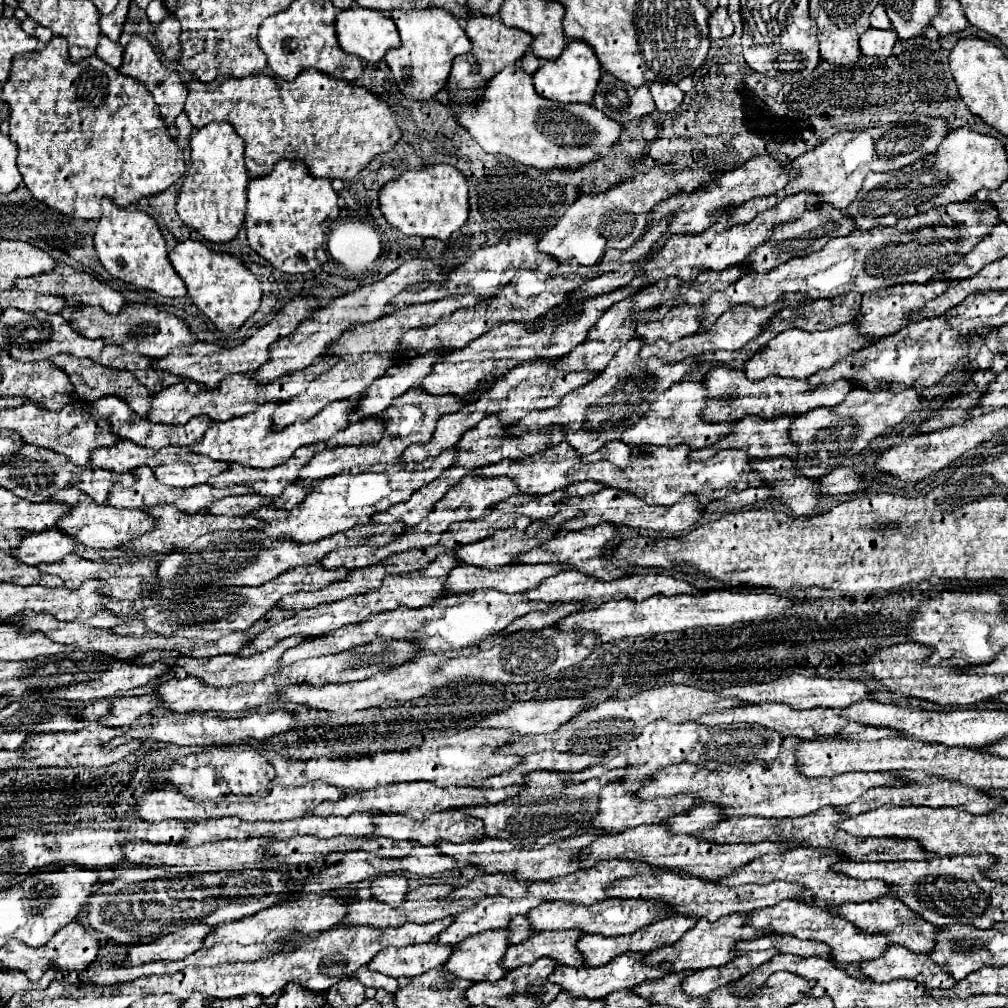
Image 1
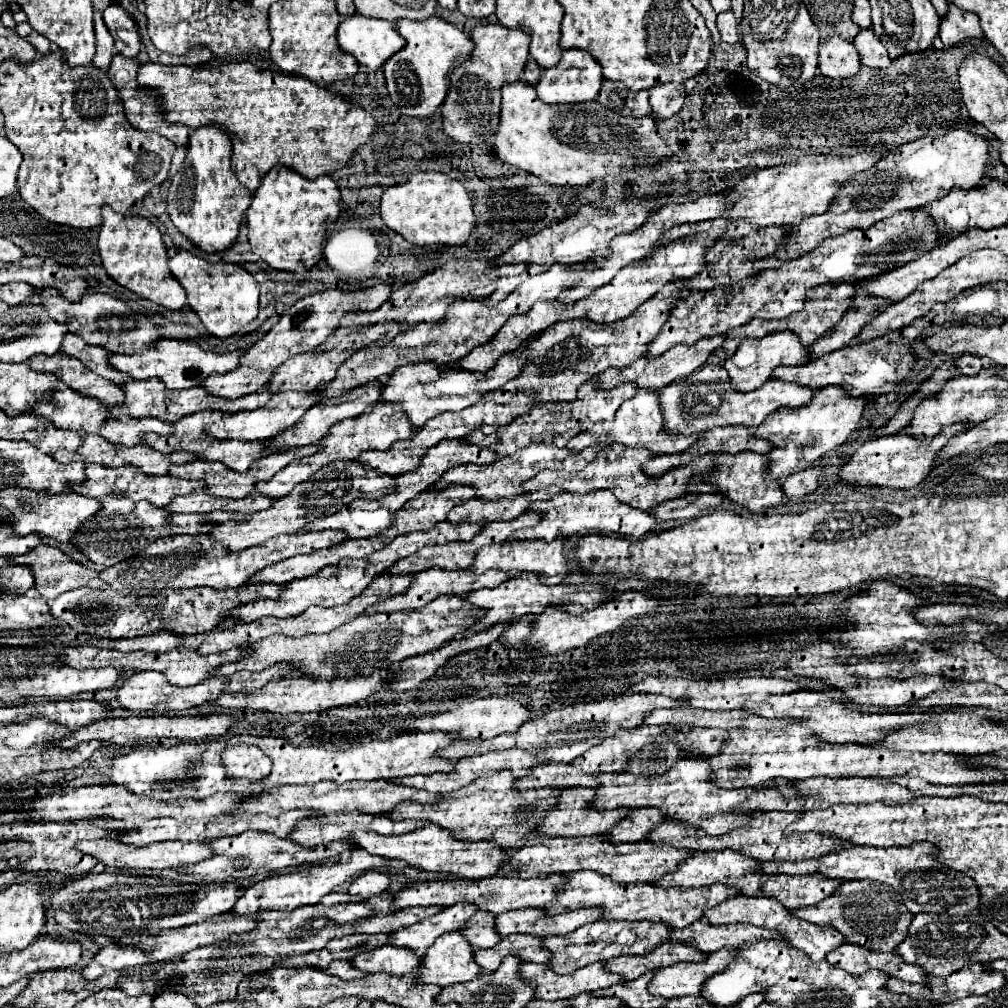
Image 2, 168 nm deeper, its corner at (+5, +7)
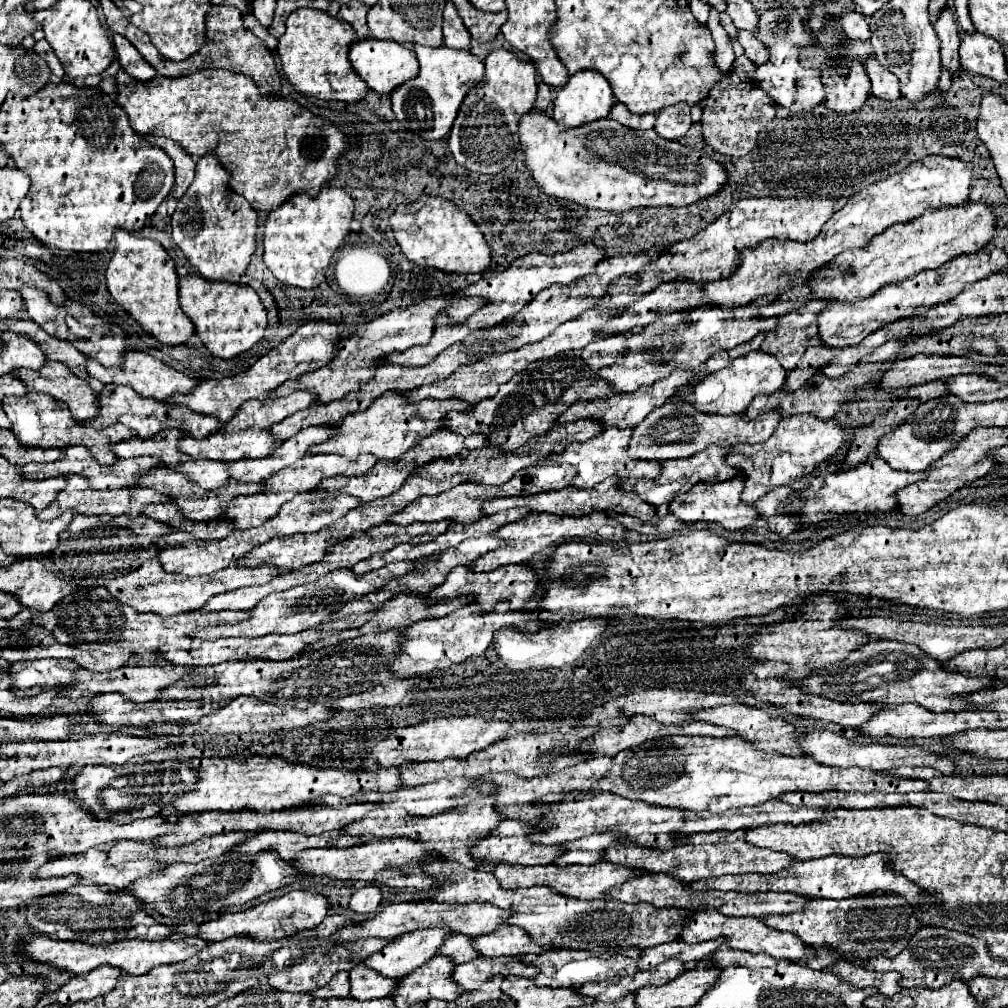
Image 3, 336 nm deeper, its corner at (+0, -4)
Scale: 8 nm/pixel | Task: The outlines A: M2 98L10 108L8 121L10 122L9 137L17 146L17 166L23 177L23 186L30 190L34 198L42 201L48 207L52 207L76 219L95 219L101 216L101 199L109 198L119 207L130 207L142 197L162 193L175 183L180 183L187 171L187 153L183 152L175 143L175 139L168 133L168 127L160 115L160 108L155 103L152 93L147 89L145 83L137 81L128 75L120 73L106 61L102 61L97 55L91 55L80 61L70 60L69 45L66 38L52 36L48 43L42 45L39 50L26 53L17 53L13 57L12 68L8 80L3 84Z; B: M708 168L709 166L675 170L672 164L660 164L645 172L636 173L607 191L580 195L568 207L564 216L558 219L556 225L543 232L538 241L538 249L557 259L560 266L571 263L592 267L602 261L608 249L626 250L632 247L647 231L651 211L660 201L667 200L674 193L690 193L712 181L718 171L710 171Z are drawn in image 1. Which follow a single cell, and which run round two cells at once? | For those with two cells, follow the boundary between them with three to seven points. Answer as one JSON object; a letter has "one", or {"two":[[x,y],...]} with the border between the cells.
{"A":"one","B":"one"}

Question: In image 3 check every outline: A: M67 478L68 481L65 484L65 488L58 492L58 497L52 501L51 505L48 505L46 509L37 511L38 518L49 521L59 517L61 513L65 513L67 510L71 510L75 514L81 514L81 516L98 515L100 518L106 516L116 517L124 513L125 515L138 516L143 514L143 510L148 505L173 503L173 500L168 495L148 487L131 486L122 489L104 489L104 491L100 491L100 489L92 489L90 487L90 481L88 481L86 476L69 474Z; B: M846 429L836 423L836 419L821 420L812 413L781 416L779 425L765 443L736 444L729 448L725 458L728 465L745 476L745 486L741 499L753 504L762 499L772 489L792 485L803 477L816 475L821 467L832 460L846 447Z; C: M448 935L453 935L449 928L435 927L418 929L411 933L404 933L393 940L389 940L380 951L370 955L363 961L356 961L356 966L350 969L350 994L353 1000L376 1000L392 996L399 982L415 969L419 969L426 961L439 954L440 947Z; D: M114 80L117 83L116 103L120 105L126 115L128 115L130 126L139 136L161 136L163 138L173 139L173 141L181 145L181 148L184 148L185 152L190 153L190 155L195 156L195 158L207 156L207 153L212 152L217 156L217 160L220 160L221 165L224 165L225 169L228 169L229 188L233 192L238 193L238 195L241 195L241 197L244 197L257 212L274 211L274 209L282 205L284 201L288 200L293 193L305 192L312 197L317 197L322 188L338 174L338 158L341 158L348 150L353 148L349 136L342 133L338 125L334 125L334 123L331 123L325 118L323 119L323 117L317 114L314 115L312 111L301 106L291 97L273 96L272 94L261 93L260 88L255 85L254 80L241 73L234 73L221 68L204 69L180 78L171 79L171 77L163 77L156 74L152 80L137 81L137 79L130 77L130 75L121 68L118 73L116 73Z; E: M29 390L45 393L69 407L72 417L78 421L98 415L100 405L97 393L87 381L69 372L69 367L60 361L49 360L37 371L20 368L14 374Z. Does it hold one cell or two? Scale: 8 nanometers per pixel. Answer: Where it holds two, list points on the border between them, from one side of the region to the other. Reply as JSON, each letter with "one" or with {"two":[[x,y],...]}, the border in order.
{"A":"one","B":"one","C":{"two":[[361,961],[382,975],[398,979]]},"D":"one","E":"one"}

